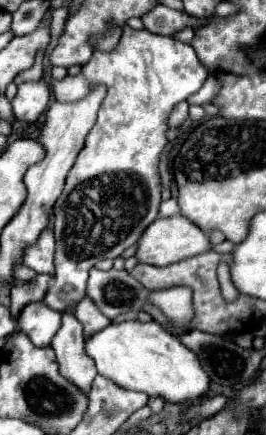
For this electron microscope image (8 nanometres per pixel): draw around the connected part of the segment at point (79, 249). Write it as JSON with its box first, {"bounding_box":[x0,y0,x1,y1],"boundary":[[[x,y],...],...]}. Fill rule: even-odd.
{"bounding_box":[44,28,208,312],"boundary":[[[124,28],[118,46],[110,52],[96,50],[80,68],[76,76],[64,76],[62,80],[52,78],[50,88],[56,102],[78,102],[88,96],[98,84],[106,86],[106,96],[98,110],[96,124],[84,140],[84,148],[78,152],[74,166],[68,172],[64,190],[54,204],[54,238],[56,238],[56,274],[44,296],[44,302],[58,312],[74,308],[80,298],[86,296],[88,272],[96,262],[106,258],[118,258],[126,248],[136,244],[144,230],[158,218],[160,206],[160,154],[168,144],[168,116],[174,106],[198,92],[208,78],[208,70],[198,60],[194,48],[170,36],[158,36],[148,30]]]}

